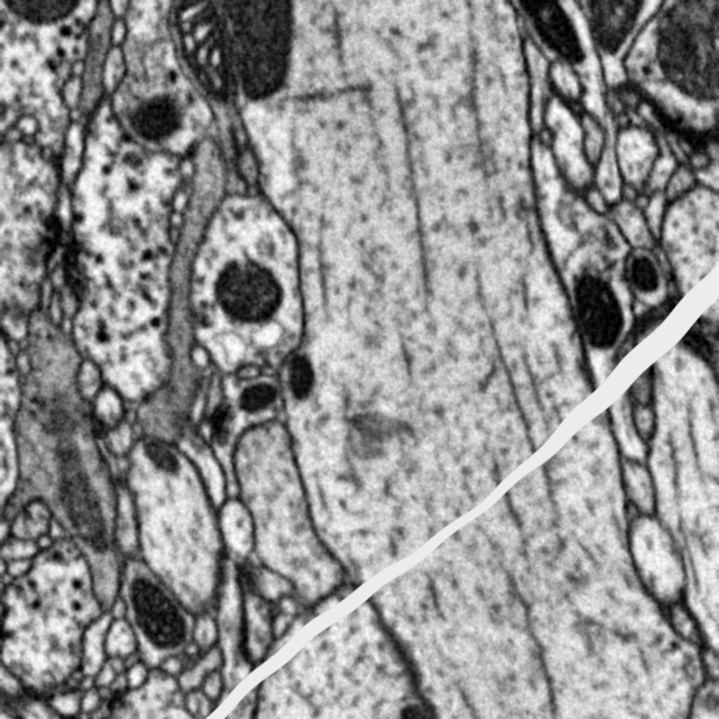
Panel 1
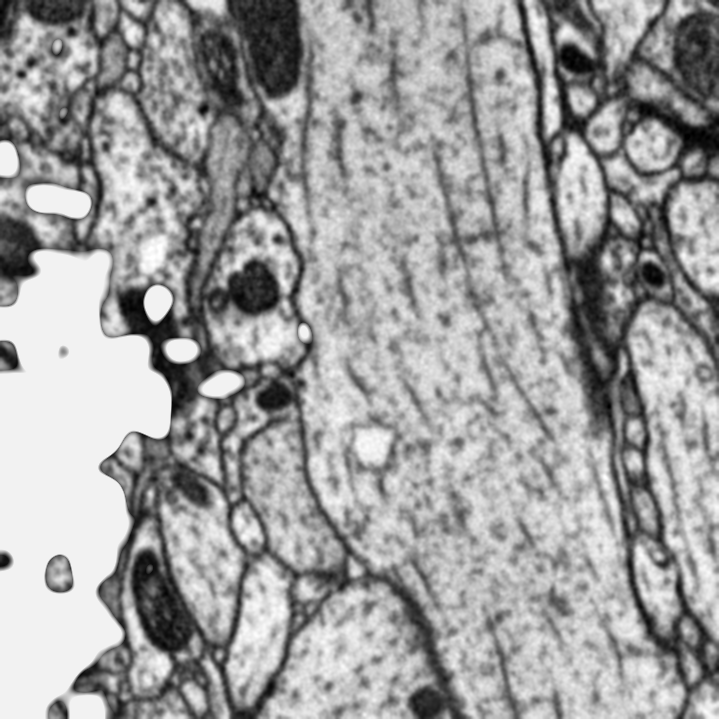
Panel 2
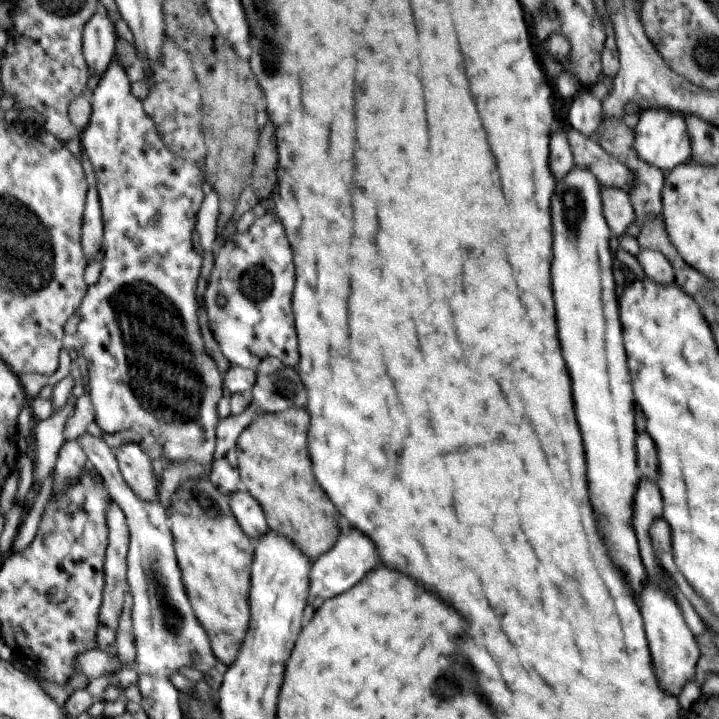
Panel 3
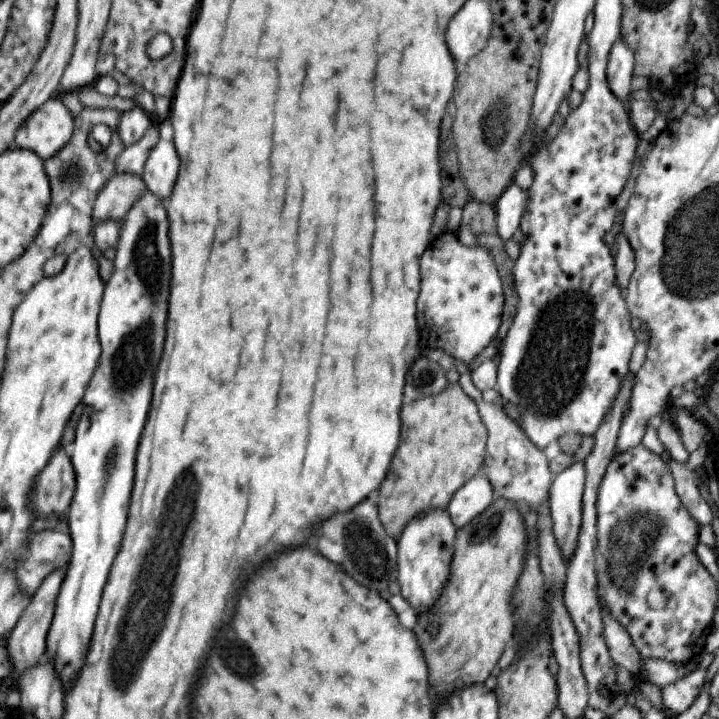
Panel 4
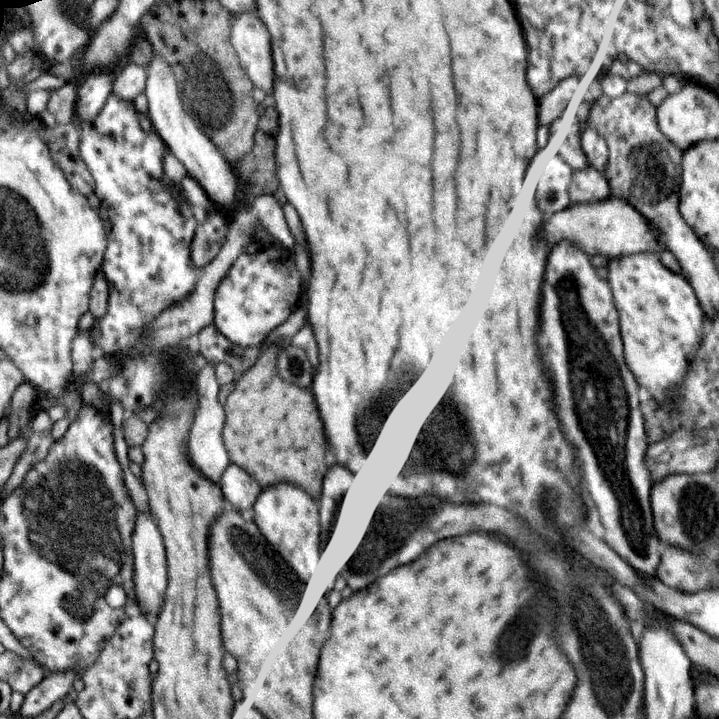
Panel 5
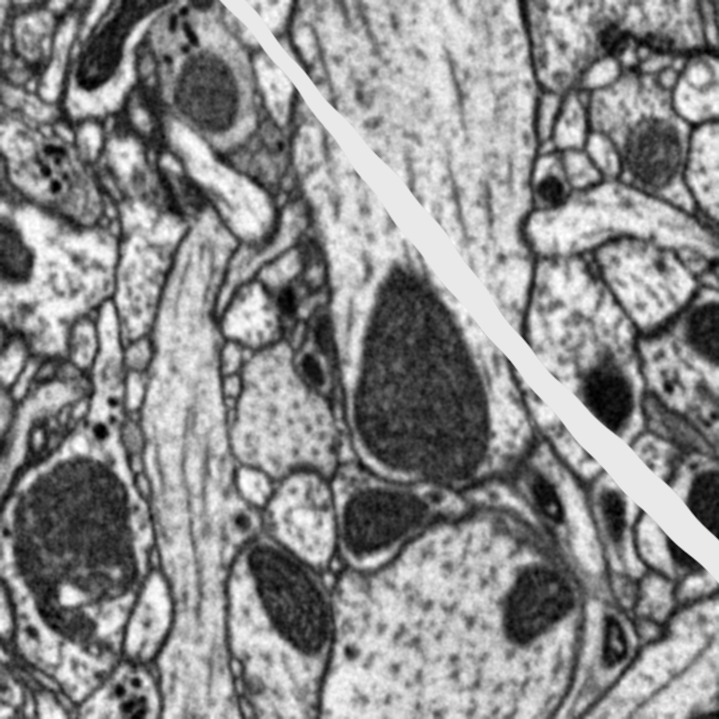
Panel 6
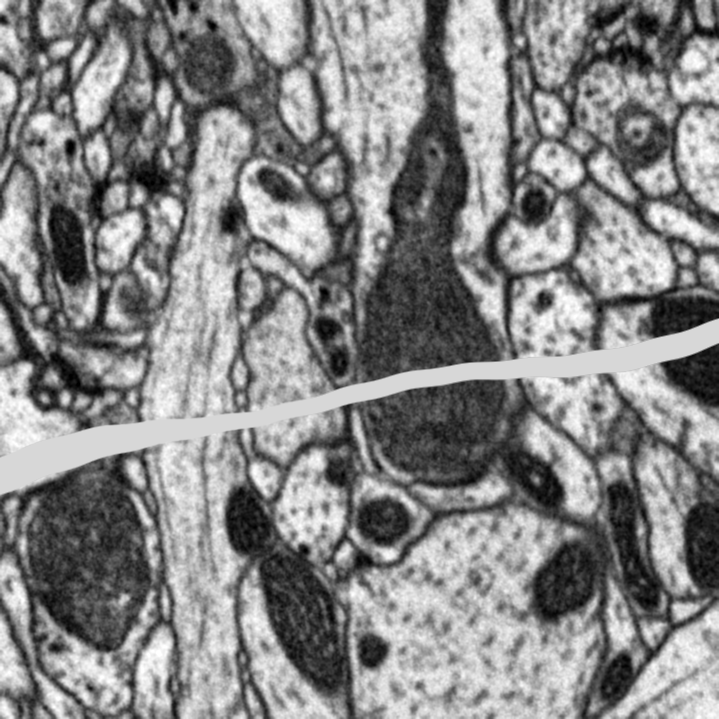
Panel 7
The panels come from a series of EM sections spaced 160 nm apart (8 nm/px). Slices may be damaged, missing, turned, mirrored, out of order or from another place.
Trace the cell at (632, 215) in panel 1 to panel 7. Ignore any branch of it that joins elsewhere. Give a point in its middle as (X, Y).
(564, 171)

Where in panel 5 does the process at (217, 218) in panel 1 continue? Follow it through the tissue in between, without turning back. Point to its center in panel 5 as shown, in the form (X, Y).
(260, 291)

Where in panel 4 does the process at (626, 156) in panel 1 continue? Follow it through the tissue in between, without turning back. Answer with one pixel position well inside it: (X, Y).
(49, 129)

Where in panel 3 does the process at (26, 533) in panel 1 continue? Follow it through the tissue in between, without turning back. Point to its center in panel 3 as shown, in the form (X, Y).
(71, 459)

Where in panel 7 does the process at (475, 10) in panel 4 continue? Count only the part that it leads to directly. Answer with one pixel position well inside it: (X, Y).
(298, 106)

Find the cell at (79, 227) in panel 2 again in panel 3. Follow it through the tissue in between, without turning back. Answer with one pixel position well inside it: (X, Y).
(91, 233)

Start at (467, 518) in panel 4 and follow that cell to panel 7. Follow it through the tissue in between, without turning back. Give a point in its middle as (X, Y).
(265, 476)

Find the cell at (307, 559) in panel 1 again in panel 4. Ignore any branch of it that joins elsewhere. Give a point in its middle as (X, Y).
(444, 444)

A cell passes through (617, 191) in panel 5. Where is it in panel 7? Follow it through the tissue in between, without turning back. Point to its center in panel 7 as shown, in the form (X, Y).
(621, 101)

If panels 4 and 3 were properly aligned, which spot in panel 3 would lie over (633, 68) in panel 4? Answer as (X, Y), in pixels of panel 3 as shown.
(85, 68)

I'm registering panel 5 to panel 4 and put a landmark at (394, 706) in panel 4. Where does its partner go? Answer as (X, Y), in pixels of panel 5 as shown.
(327, 708)

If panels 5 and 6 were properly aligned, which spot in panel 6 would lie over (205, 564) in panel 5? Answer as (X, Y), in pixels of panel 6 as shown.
(210, 571)

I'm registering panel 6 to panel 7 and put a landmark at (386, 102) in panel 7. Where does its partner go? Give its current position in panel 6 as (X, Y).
(396, 104)

